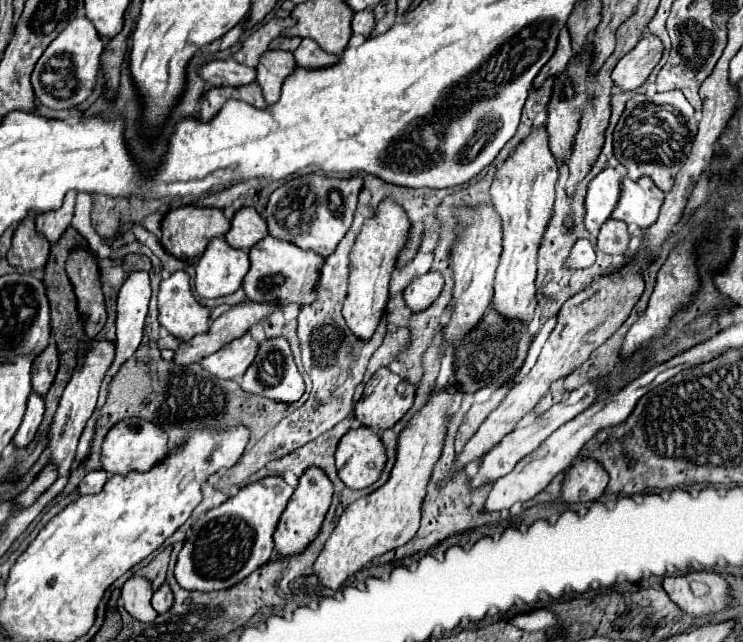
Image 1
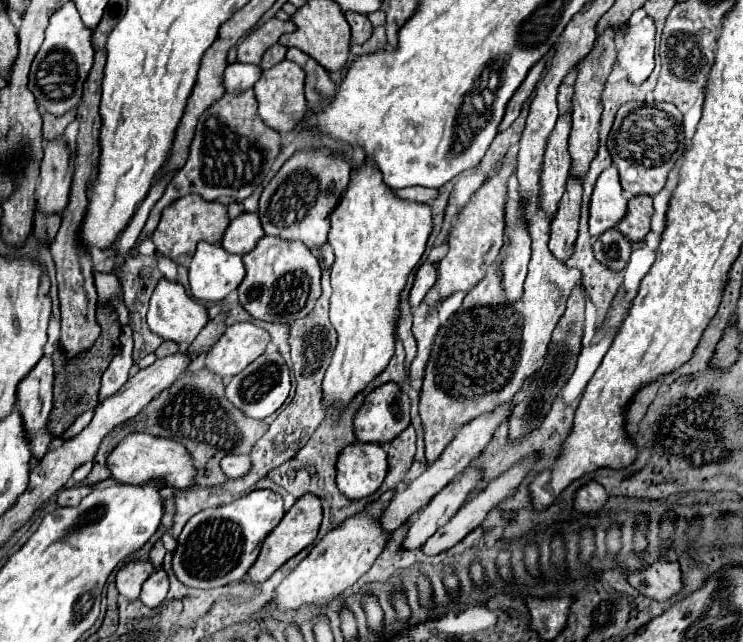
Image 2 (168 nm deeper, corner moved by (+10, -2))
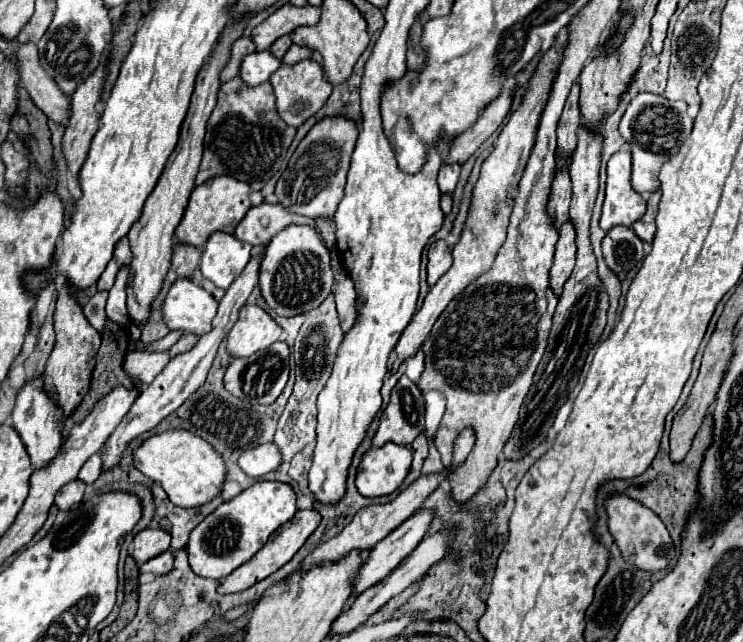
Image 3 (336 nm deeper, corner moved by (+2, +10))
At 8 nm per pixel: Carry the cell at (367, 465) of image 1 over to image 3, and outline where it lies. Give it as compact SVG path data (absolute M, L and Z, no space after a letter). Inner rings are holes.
M384 444L380 448L370 448L364 452L358 472L356 488L366 498L386 496L394 492L408 474L412 454L406 446Z

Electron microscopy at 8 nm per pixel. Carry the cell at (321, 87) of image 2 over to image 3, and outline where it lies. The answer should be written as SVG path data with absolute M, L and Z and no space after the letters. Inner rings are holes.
M292 44L292 46L290 46L290 50L288 50L286 56L282 58L282 62L284 62L284 64L296 64L298 60L304 60L304 58L312 58L312 60L316 60L318 64L322 64L322 56L320 56L316 50L306 48L306 46L298 46L298 44Z

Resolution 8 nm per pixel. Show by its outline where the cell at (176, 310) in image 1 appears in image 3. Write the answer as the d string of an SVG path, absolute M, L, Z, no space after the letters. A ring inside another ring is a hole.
M178 278L162 304L162 318L170 330L182 330L196 336L212 330L218 302L202 286L188 278Z

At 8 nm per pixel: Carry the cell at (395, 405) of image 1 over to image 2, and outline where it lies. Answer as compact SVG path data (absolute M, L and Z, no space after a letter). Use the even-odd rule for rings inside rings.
M398 384L376 388L354 420L360 442L388 444L410 426L410 398Z

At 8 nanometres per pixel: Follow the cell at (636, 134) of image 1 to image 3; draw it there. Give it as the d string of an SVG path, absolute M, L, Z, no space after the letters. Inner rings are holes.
M644 92L628 104L620 120L620 134L632 146L632 188L644 198L648 198L650 192L660 188L658 172L662 164L678 152L680 144L688 138L692 130L692 118L686 110L688 104L684 102L674 102L666 100L664 96Z

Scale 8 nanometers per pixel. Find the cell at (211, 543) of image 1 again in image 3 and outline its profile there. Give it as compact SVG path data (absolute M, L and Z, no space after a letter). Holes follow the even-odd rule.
M256 482L228 502L222 502L210 516L206 516L188 540L188 560L194 574L202 578L220 580L232 574L238 566L248 562L268 540L268 536L288 522L296 512L296 494L284 482Z

